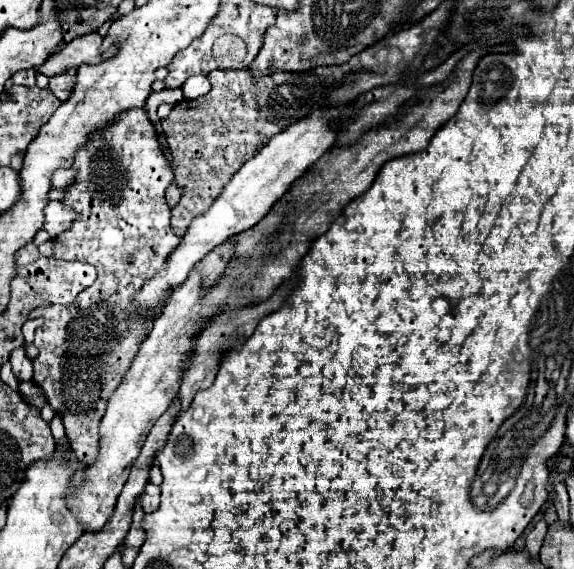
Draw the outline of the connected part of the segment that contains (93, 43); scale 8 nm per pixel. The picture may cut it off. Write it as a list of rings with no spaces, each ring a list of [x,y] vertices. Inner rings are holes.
[[[87,34],[71,40],[61,50],[57,50],[43,66],[37,68],[39,74],[45,76],[59,76],[59,72],[67,72],[69,68],[79,68],[83,64],[99,64],[101,60],[111,58],[117,52],[117,46],[111,46],[105,54],[99,54],[101,36],[99,34]]]

